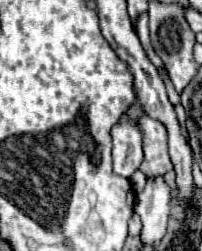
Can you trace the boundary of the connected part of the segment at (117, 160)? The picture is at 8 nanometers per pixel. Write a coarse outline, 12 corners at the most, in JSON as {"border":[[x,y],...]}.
{"border":[[134,102],[112,128],[114,174],[142,164],[144,110]]}

